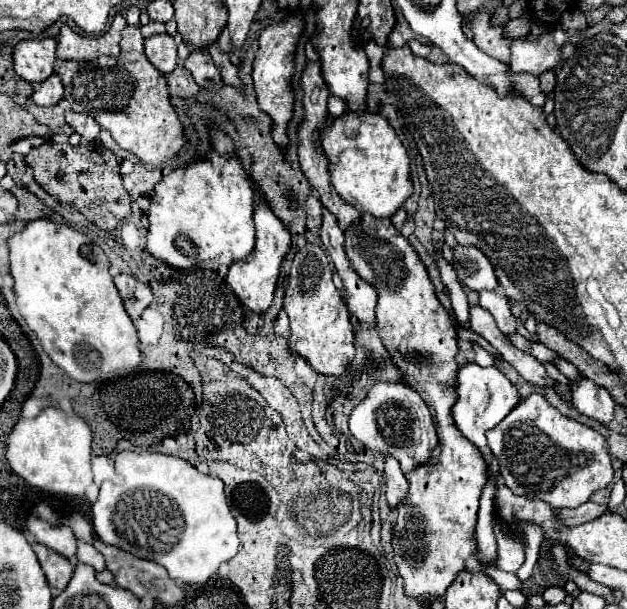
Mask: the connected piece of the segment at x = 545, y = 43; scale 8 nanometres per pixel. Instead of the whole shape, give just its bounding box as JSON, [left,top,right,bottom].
[511,34,561,76]

